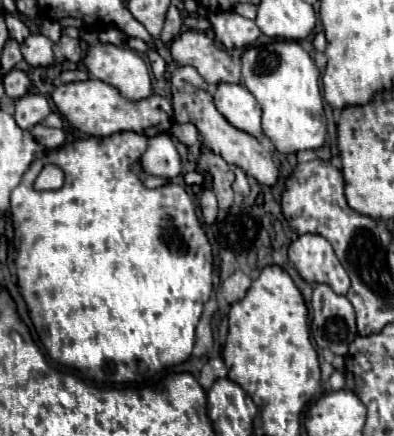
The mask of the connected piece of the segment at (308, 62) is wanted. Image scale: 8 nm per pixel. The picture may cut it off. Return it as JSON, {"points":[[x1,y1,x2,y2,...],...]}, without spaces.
{"points":[[269,41,267,45,251,45,243,51,243,85,253,93,263,111,263,133,273,141,275,149,283,155,297,153,303,149,319,149,325,143,325,113,323,113,323,97,319,89,319,69,313,63,311,55,297,41]]}

